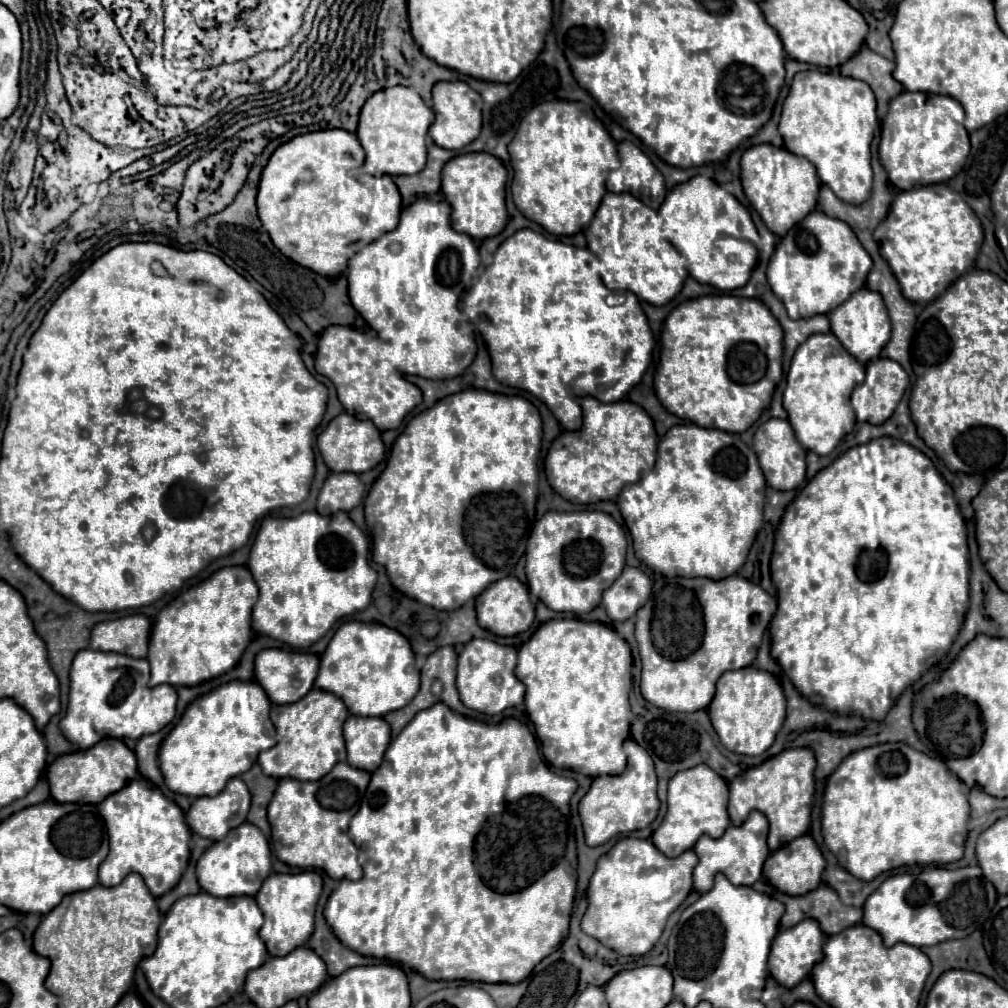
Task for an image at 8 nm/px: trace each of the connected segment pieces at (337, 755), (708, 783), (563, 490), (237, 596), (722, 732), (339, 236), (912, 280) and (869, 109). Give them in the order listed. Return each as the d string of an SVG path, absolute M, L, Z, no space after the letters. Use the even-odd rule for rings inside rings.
M313 688L305 698L293 704L281 704L271 708L271 720L277 728L277 744L259 756L259 764L267 776L273 778L297 778L297 780L319 780L337 762L347 760L343 742L343 722L349 712L343 700L331 692Z
M697 764L697 768L687 768L685 772L677 772L669 780L669 810L661 822L661 826L653 832L653 844L669 858L679 856L681 852L695 846L697 838L707 834L711 838L723 836L729 826L727 814L727 782L707 764Z
M585 396L581 398L581 406L583 406L583 428L577 432L565 430L553 440L545 458L545 474L551 488L563 498L575 504L595 504L601 500L615 498L625 484L637 482L653 470L657 458L657 432L653 428L653 420L649 418L649 414L639 404L633 404L629 400L605 404L593 396Z
M225 566L171 600L155 616L147 656L151 664L149 686L195 686L231 670L253 636L251 610L257 596L249 568Z
M747 666L741 670L729 670L717 680L717 694L707 712L725 748L737 754L759 756L773 744L775 734L785 720L785 708L787 700L775 676L755 666Z
M339 128L299 134L275 148L261 172L257 208L263 228L281 254L335 278L347 268L353 252L397 226L399 190L389 176L359 176L355 168L363 158L357 136Z
M939 183L897 194L875 238L881 242L881 256L899 280L903 296L911 302L931 302L973 266L983 244L983 228L969 204L947 184Z
M807 70L807 72L799 72L795 74L793 82L791 82L791 88L789 88L789 94L783 102L783 112L781 112L781 122L779 122L779 134L783 136L783 146L777 148L787 148L789 152L797 154L797 156L803 156L807 158L815 168L817 168L817 176L819 176L819 182L821 186L827 184L841 200L845 202L851 202L851 204L861 204L869 198L871 194L871 182L873 182L873 172L871 172L871 140L873 140L873 130L878 127L879 120L876 113L877 102L869 84L865 84L863 80L853 80L853 78L847 78L847 76L841 76L837 72L819 72L819 70Z

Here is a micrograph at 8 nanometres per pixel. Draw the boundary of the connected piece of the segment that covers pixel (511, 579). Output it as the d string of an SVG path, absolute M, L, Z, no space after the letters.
M507 576L497 580L497 584L491 584L477 596L475 600L477 606L477 622L481 628L491 630L497 636L515 636L519 632L525 632L535 618L535 606L529 600L529 590L525 584L521 584L515 576Z

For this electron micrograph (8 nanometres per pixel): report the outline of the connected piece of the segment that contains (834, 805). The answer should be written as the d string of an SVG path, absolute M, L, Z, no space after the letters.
M887 742L857 750L837 766L837 770L827 778L821 814L827 848L837 856L839 864L847 872L869 882L899 866L949 864L959 860L967 840L969 802L963 794L961 780L945 766L943 760L931 758L903 742Z

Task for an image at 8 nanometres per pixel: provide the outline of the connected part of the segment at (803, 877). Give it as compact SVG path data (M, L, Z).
M805 834L805 836L799 836L797 840L786 844L785 848L773 852L765 860L763 874L777 890L781 890L785 894L791 894L791 896L801 896L801 894L811 892L813 888L817 888L821 884L823 868L825 868L825 858L821 854L821 850L817 848L815 840L809 834Z

